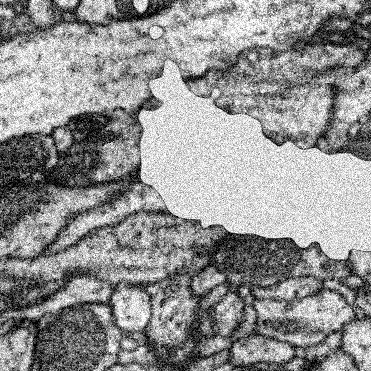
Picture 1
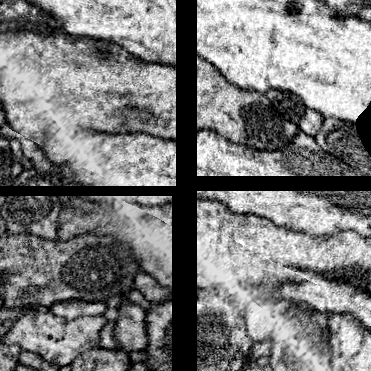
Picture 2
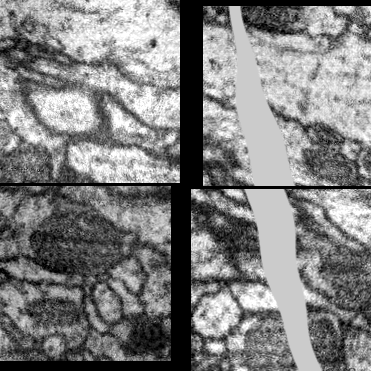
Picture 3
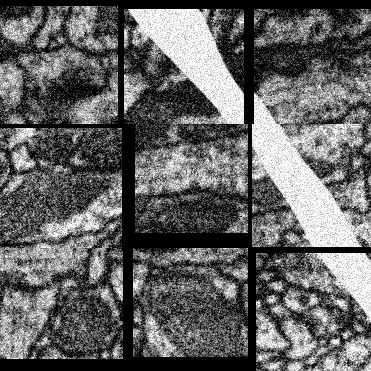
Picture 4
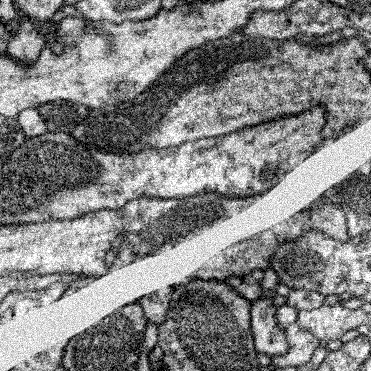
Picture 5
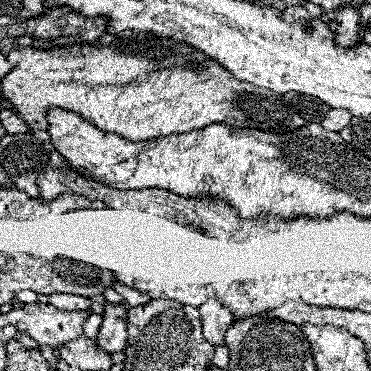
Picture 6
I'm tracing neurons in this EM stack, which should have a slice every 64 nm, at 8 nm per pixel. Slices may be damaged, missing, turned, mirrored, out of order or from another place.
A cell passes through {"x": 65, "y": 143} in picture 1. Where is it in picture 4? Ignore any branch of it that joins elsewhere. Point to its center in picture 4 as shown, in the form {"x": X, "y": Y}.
{"x": 20, "y": 159}

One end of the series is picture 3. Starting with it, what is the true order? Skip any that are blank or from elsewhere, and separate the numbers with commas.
3, 1, 2, 6, 5, 4

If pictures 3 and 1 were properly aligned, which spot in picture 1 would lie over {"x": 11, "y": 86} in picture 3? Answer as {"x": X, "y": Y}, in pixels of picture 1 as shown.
{"x": 333, "y": 91}

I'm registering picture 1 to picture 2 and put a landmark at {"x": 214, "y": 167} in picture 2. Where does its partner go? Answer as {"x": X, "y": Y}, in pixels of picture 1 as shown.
{"x": 138, "y": 199}

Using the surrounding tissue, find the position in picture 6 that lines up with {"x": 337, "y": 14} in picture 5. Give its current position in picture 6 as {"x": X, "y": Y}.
{"x": 31, "y": 23}

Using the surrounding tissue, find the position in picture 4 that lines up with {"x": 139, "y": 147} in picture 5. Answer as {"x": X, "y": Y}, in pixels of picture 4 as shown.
{"x": 142, "y": 147}

